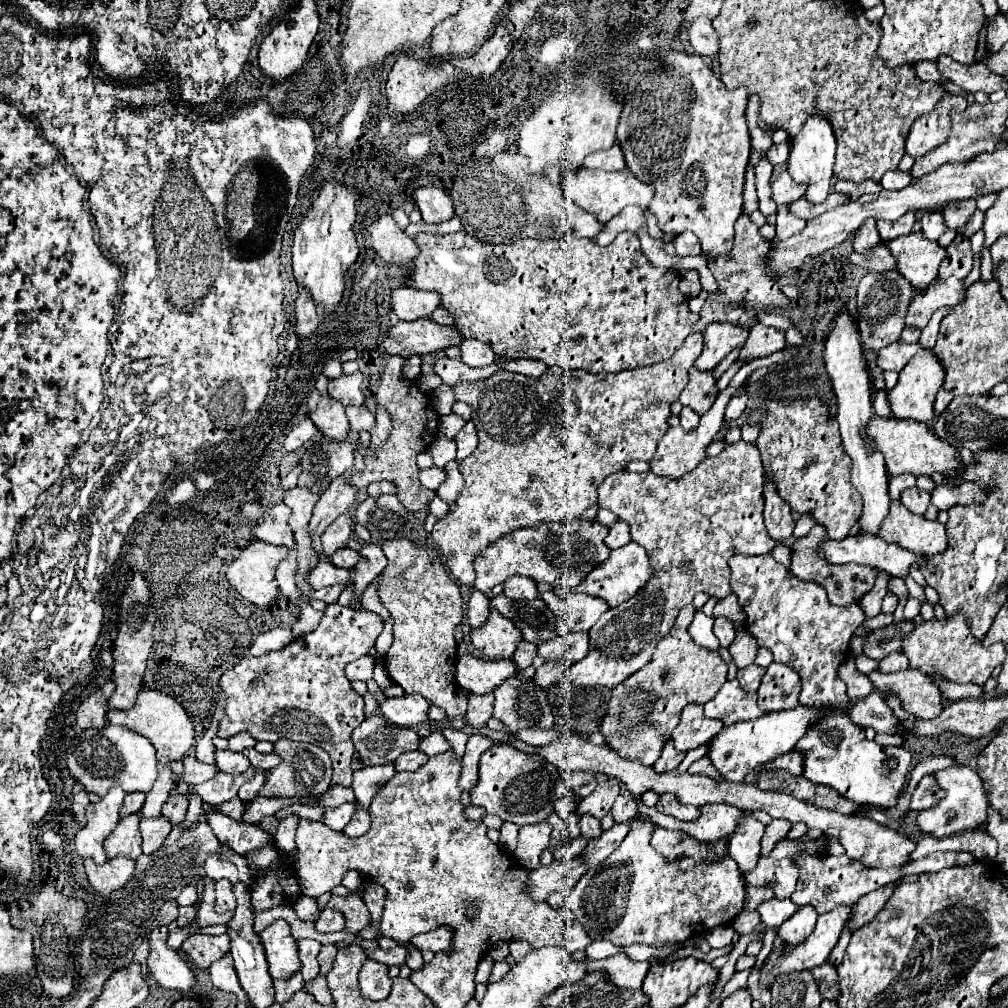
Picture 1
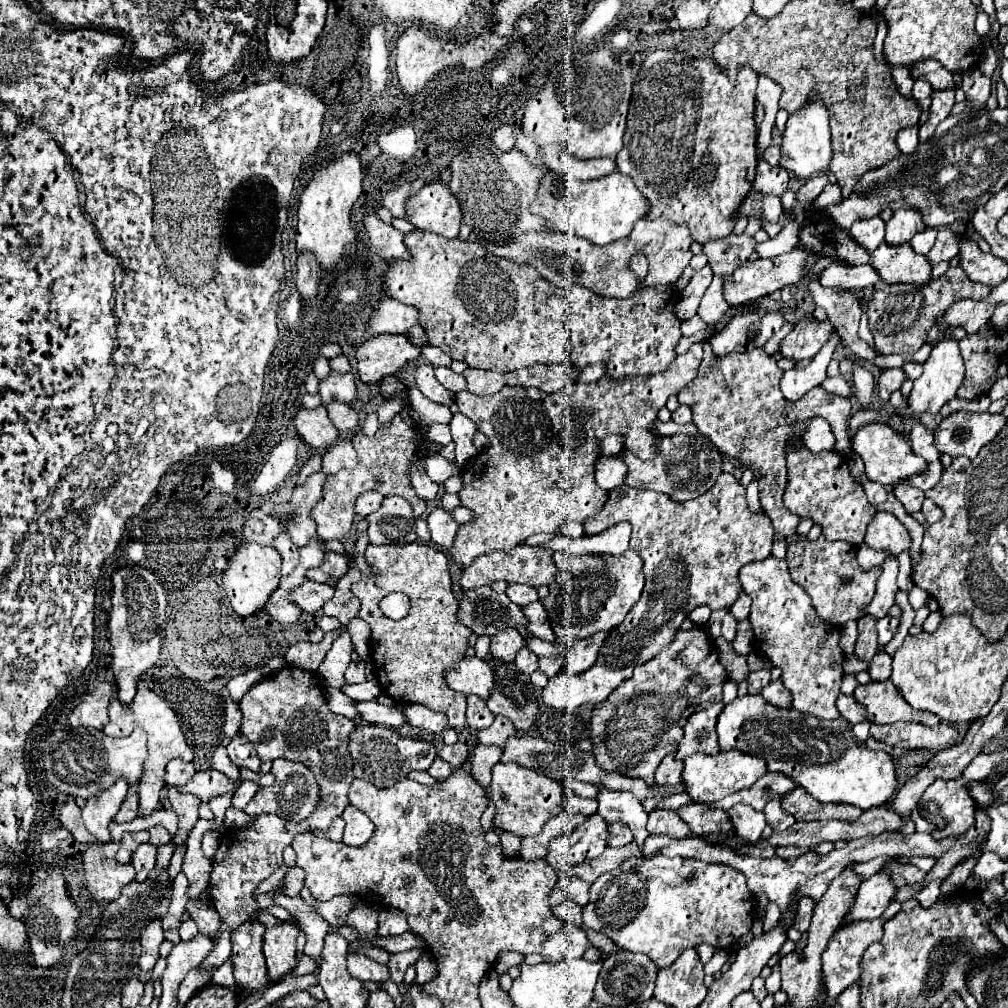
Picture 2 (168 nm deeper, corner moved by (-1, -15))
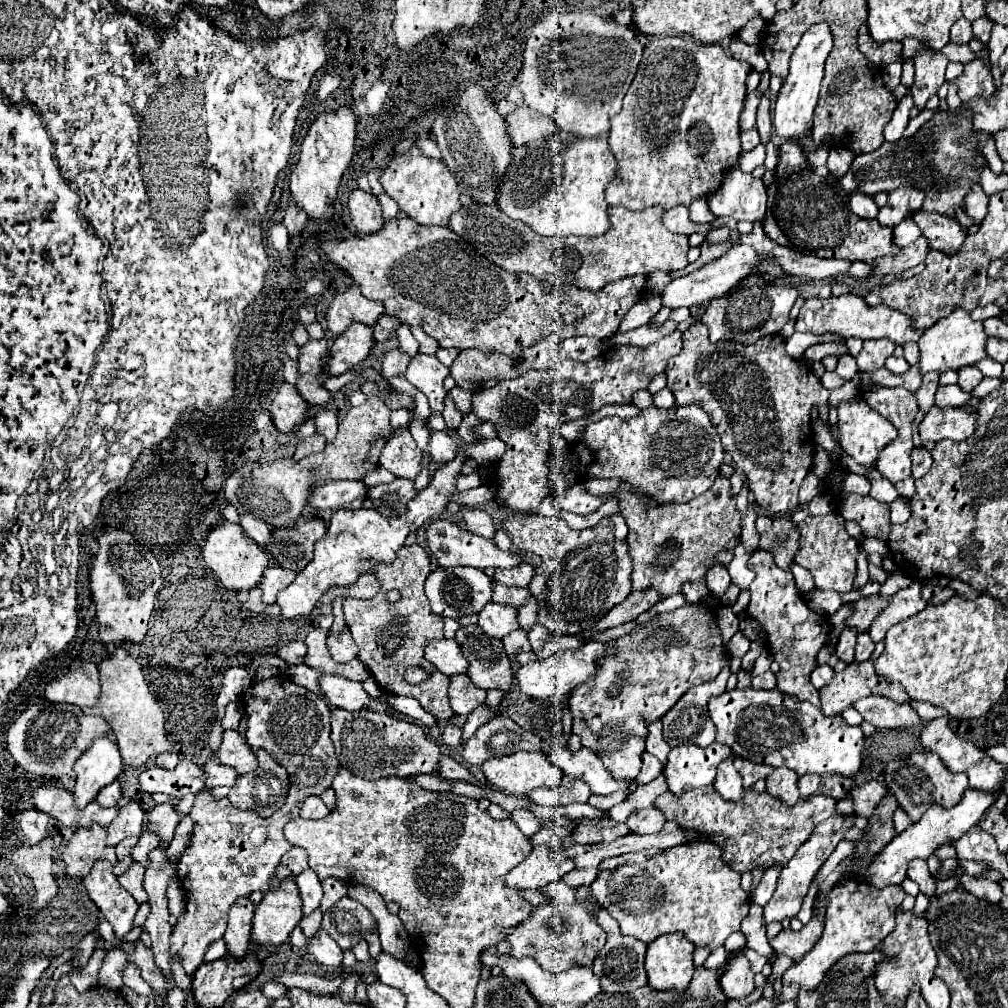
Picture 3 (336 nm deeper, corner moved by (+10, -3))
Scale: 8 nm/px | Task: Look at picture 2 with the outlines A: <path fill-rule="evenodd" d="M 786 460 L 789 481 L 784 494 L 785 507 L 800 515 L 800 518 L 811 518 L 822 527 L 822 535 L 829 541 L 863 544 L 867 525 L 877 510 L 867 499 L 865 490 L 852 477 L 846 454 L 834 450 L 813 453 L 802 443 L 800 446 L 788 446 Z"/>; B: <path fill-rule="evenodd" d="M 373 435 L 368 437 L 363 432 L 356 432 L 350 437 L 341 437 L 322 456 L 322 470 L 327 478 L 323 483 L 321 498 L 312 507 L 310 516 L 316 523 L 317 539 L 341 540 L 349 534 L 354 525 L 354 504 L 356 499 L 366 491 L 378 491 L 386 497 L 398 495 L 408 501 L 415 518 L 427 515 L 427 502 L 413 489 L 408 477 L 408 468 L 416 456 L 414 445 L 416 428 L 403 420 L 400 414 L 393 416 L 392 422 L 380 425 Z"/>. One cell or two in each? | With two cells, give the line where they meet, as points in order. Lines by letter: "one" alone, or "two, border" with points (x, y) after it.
A: one
B: two, border (349, 437), (355, 450), (356, 462), (353, 466), (341, 468), (336, 473), (328, 476)

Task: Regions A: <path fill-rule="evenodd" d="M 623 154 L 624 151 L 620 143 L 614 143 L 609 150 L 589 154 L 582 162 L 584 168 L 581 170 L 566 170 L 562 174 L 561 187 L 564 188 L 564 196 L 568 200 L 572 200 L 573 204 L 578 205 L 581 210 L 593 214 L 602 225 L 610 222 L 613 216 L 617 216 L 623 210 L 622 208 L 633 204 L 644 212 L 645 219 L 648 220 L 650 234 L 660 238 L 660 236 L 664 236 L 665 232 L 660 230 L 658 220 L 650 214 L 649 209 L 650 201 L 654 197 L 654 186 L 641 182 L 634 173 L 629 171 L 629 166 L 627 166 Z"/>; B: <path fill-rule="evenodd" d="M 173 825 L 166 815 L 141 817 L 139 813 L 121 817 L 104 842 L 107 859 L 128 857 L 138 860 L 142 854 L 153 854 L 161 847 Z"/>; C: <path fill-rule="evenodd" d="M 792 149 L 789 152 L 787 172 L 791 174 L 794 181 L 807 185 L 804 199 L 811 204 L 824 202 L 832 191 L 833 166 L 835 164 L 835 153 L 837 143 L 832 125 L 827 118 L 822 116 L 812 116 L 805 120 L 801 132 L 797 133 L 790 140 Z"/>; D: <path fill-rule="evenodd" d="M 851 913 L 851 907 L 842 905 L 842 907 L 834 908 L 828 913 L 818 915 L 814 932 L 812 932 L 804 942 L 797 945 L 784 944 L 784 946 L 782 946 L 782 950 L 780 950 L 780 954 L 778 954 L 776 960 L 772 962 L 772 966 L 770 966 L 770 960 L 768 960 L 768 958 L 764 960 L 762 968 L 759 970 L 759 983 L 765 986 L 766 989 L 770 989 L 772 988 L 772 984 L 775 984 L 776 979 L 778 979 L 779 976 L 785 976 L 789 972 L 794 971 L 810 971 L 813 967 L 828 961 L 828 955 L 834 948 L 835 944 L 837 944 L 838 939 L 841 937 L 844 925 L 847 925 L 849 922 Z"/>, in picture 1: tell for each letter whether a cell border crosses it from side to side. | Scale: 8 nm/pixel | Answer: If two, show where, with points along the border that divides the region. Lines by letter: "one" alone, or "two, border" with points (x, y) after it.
A: two, border (584, 168), (599, 168), (608, 171), (628, 169)
B: two, border (141, 817), (138, 822), (138, 828), (140, 832), (140, 846), (143, 853)
C: one
D: one

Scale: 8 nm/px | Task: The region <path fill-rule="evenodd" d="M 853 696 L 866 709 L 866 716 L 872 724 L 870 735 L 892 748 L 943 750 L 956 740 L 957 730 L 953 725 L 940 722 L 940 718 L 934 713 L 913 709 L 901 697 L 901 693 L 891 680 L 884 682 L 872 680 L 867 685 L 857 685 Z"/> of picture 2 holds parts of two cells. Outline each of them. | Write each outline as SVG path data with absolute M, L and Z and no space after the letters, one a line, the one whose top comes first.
M872 680L867 685L857 685L853 696L865 707L866 716L871 724L915 722L932 727L940 722L940 718L934 713L913 709L901 697L901 693L891 680L884 682Z
M915 722L872 723L870 735L892 748L943 750L955 742L957 730L953 725L944 722L932 727Z

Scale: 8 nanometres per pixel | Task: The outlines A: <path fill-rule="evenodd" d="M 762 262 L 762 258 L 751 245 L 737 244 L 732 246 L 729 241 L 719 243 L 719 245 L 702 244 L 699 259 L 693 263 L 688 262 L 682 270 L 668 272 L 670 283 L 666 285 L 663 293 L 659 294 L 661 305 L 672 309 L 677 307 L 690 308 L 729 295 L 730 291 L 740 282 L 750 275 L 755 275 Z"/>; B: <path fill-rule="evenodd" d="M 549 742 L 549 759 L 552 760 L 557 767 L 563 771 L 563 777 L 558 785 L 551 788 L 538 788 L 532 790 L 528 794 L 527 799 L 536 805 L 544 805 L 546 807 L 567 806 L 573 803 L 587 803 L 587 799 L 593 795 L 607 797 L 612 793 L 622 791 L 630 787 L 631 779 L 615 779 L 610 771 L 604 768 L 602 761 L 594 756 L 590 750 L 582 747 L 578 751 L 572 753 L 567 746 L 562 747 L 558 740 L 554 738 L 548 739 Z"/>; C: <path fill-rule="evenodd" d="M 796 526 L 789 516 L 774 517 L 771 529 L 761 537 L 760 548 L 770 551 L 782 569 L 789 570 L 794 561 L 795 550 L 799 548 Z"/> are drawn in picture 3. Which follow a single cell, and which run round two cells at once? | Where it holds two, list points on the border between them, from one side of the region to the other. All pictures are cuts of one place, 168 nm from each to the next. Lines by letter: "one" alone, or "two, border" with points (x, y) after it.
A: two, border (730, 245), (719, 257), (698, 268), (692, 269), (685, 275), (670, 280)
B: two, border (563, 775), (567, 774), (582, 781), (591, 793)
C: one

